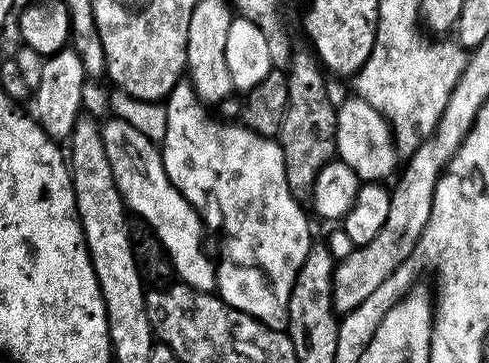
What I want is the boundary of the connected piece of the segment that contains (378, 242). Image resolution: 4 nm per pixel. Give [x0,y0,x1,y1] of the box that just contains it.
[333,109,473,313]

